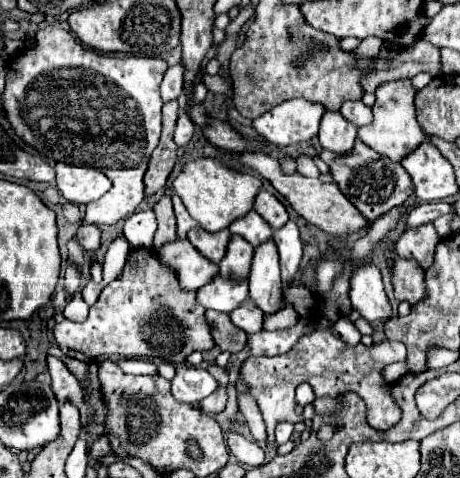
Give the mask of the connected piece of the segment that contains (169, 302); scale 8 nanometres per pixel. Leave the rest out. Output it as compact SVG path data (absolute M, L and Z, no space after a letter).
M134 248L114 282L110 282L98 296L98 302L90 306L90 314L84 322L62 320L54 326L54 338L60 350L68 358L78 358L80 362L92 362L100 358L162 358L170 364L182 364L188 354L200 350L212 350L214 340L210 334L210 324L204 318L204 308L198 306L196 292L180 290L176 274L162 266L162 260L154 250Z

